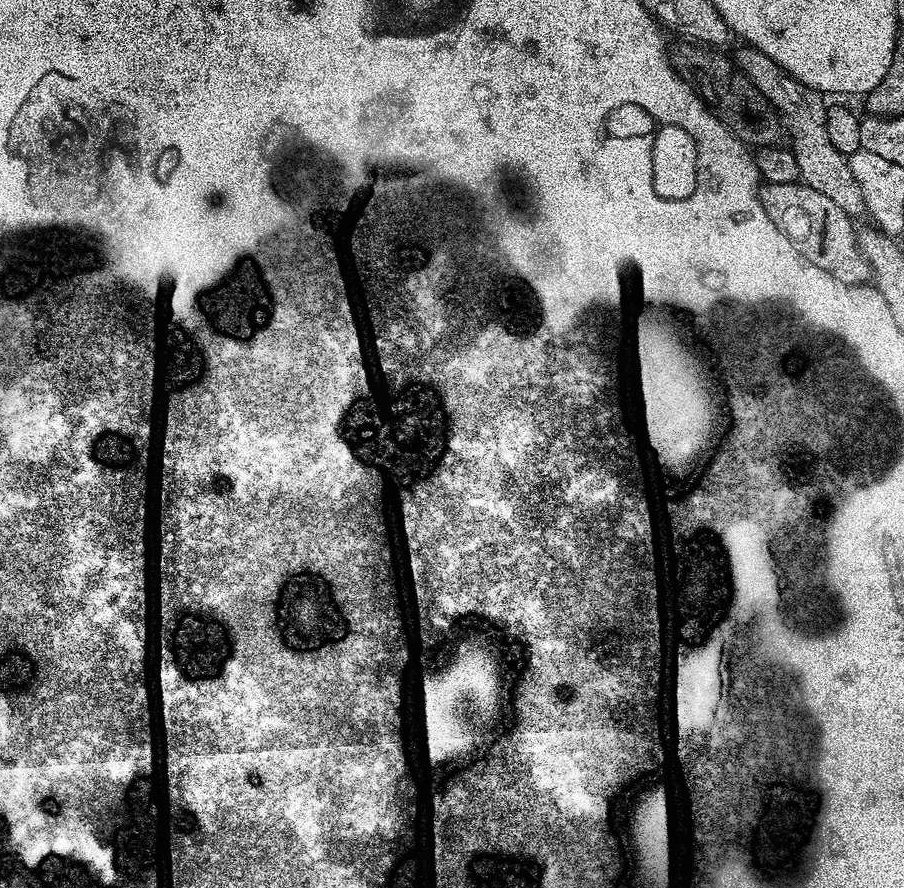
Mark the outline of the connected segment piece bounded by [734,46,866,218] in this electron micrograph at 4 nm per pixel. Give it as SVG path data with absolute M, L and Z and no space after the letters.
M740 46L734 57L734 63L739 68L740 73L758 90L764 98L776 108L781 120L784 121L786 136L790 141L790 147L794 158L798 158L798 170L800 171L800 180L809 184L818 194L826 194L830 202L837 206L842 206L846 214L853 218L859 218L865 215L864 199L862 190L858 190L858 182L854 182L854 174L850 174L848 157L841 154L837 147L830 142L828 129L826 128L826 114L829 105L824 104L826 100L825 93L814 90L798 78L794 78L774 58L766 58L762 50Z

